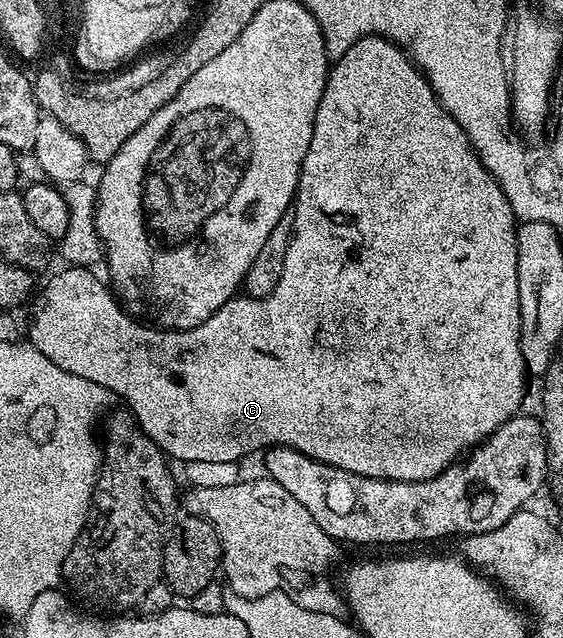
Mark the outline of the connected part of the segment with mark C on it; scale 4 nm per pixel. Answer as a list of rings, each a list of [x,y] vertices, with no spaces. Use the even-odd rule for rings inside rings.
[[[366,35],[360,41],[356,41],[339,59],[333,60],[330,68],[330,74],[326,76],[324,93],[320,97],[320,105],[316,109],[314,118],[314,136],[308,145],[308,153],[302,162],[302,171],[298,175],[298,193],[292,200],[292,210],[294,213],[294,236],[290,238],[288,245],[288,257],[284,257],[284,274],[280,277],[276,289],[263,299],[252,299],[249,297],[235,297],[228,300],[204,325],[196,325],[187,331],[176,331],[173,329],[163,329],[161,326],[145,327],[142,323],[137,323],[126,310],[123,304],[116,298],[113,290],[105,282],[101,283],[93,275],[89,266],[66,265],[63,271],[58,271],[46,284],[37,292],[33,300],[34,312],[30,315],[30,336],[28,342],[31,347],[35,347],[52,365],[60,365],[64,373],[76,373],[76,377],[88,377],[88,381],[96,381],[96,385],[104,385],[111,396],[126,399],[125,406],[131,415],[137,419],[142,431],[151,439],[155,445],[162,450],[162,454],[171,460],[179,459],[182,463],[234,463],[237,459],[242,459],[245,455],[250,455],[253,451],[261,452],[263,449],[272,447],[294,447],[300,453],[320,461],[324,465],[339,467],[345,471],[351,471],[357,475],[363,475],[369,479],[399,479],[400,481],[424,481],[439,475],[445,467],[452,463],[459,462],[460,457],[465,456],[467,452],[478,446],[483,439],[488,438],[493,431],[504,421],[508,421],[514,415],[519,414],[522,398],[526,395],[526,375],[528,368],[524,361],[522,352],[522,318],[520,317],[520,289],[518,288],[518,274],[516,265],[518,264],[518,227],[512,211],[512,205],[508,205],[508,197],[504,197],[504,189],[484,169],[482,159],[474,151],[474,146],[468,141],[466,131],[456,125],[456,121],[447,113],[443,107],[438,104],[434,97],[434,91],[430,88],[430,83],[425,75],[419,71],[418,66],[410,60],[402,48],[396,46],[391,39],[382,39],[378,35]]]

